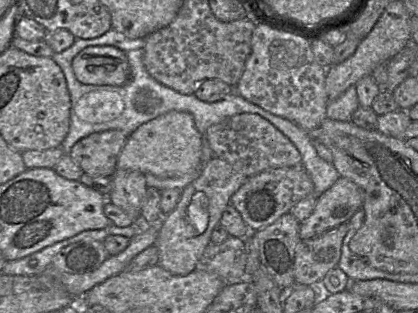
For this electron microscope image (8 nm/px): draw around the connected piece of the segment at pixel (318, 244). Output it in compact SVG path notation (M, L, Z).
M343 223L299 242L294 258L295 284L318 287L325 274L337 265L347 231L348 223Z

